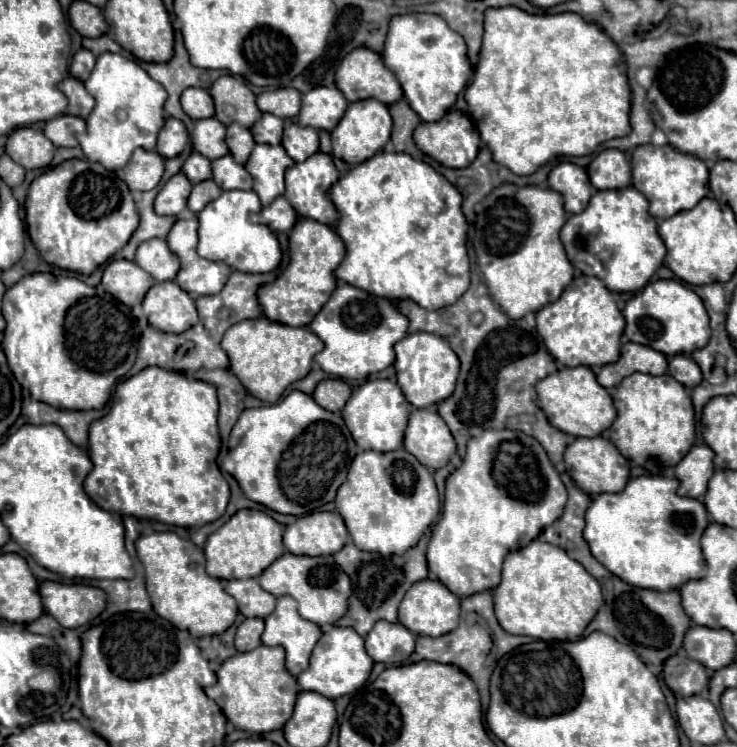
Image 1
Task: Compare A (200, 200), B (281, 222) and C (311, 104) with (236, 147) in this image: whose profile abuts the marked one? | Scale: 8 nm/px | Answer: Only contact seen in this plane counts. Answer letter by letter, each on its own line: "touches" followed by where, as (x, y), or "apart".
A: apart
B: apart
C: apart

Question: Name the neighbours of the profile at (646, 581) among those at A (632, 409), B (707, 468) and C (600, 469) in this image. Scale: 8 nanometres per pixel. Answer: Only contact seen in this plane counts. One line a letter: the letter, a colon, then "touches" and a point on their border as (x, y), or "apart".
A: touches (657, 473)
B: touches (678, 487)
C: touches (613, 492)

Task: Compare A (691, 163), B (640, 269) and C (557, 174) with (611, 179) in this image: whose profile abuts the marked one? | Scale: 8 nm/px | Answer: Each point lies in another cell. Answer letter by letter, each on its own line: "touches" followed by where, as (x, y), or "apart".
A: touches (630, 169)
B: touches (612, 189)
C: touches (589, 180)

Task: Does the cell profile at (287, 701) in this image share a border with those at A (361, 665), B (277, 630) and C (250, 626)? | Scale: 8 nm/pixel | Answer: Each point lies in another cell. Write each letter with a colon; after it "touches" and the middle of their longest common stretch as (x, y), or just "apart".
A: touches (297, 683)
B: touches (285, 657)
C: touches (249, 650)

